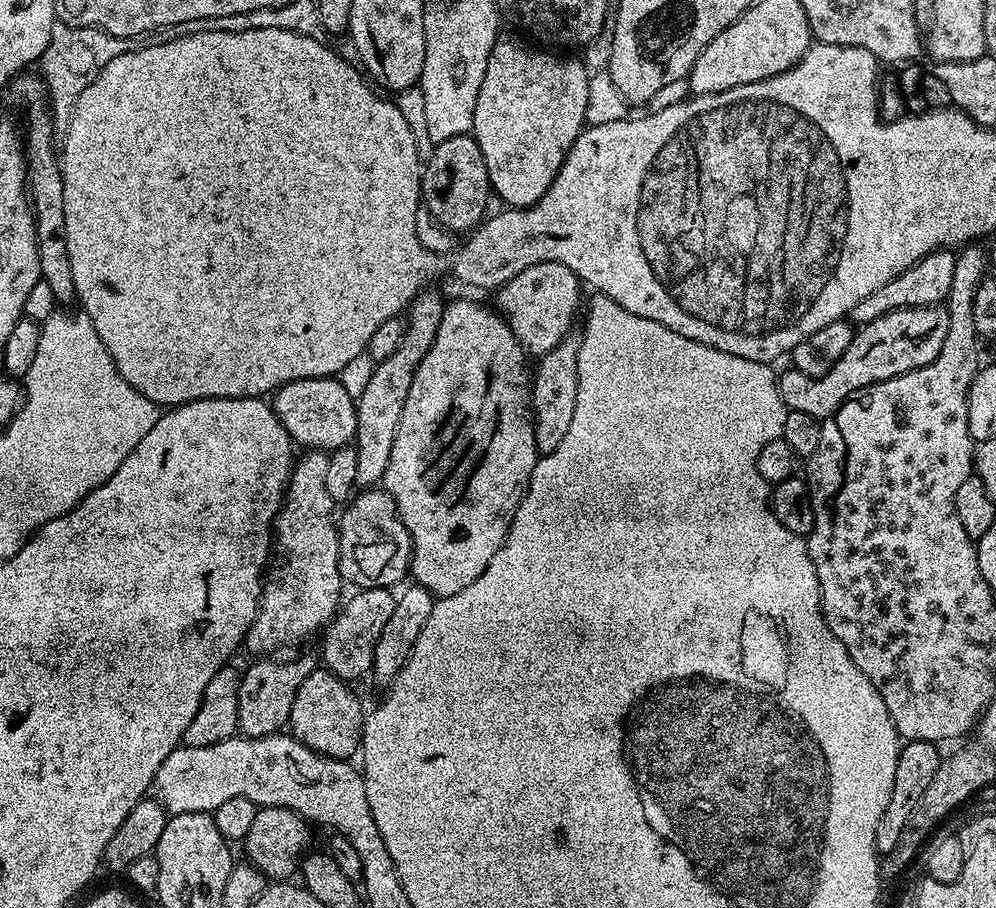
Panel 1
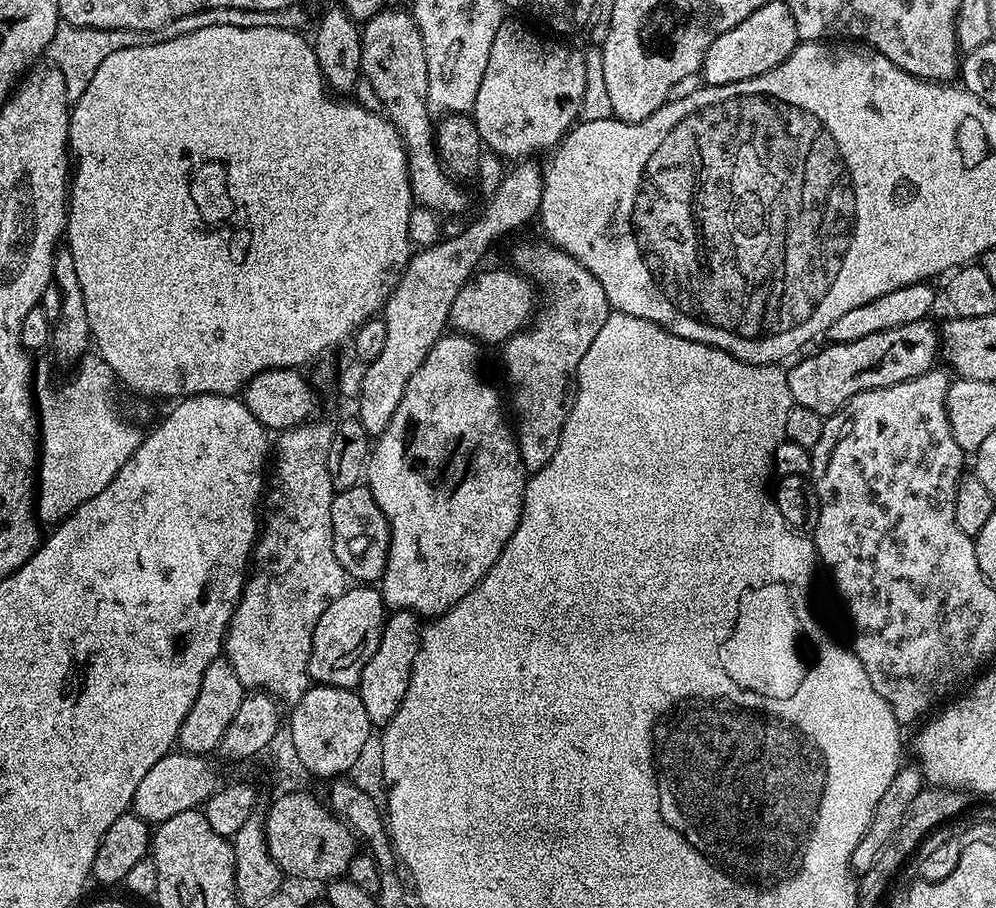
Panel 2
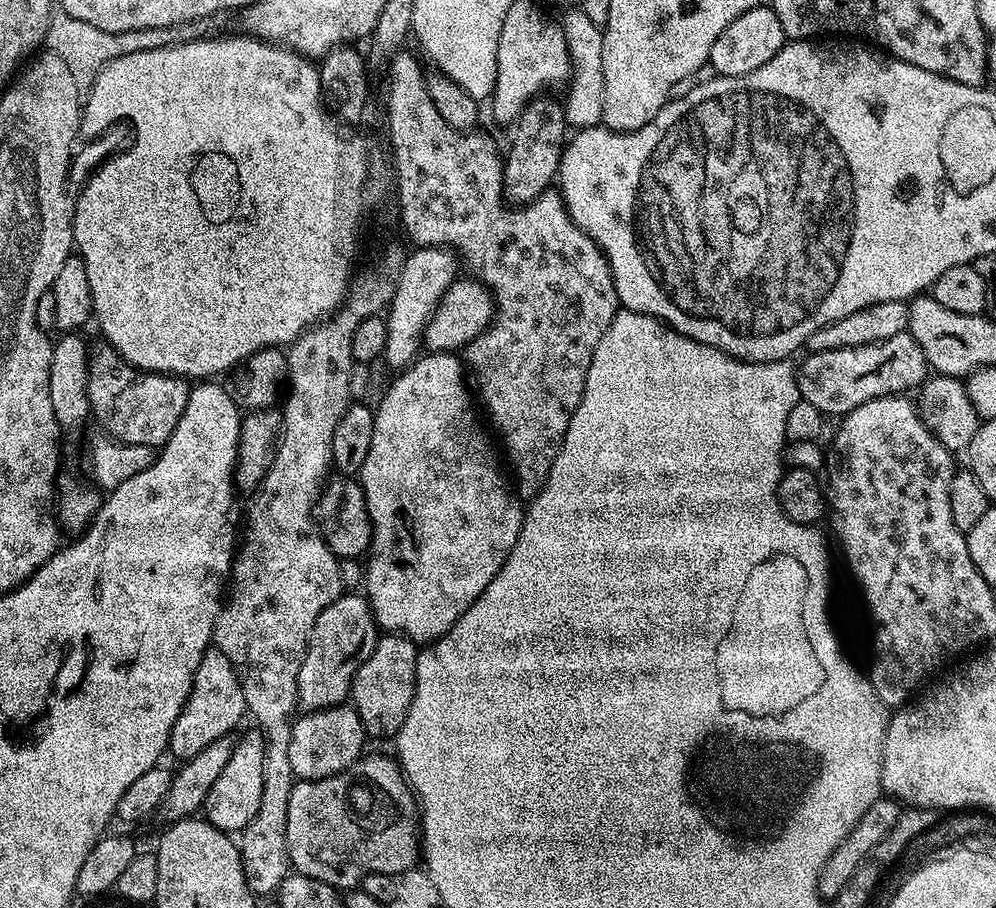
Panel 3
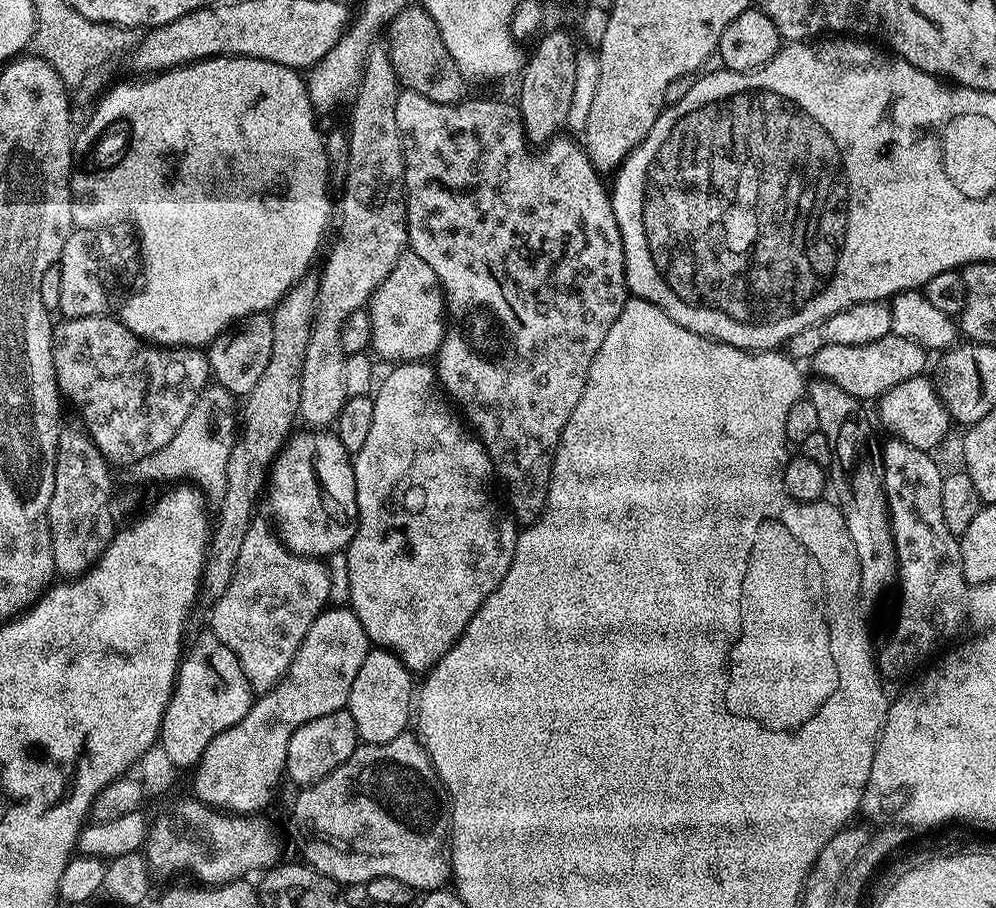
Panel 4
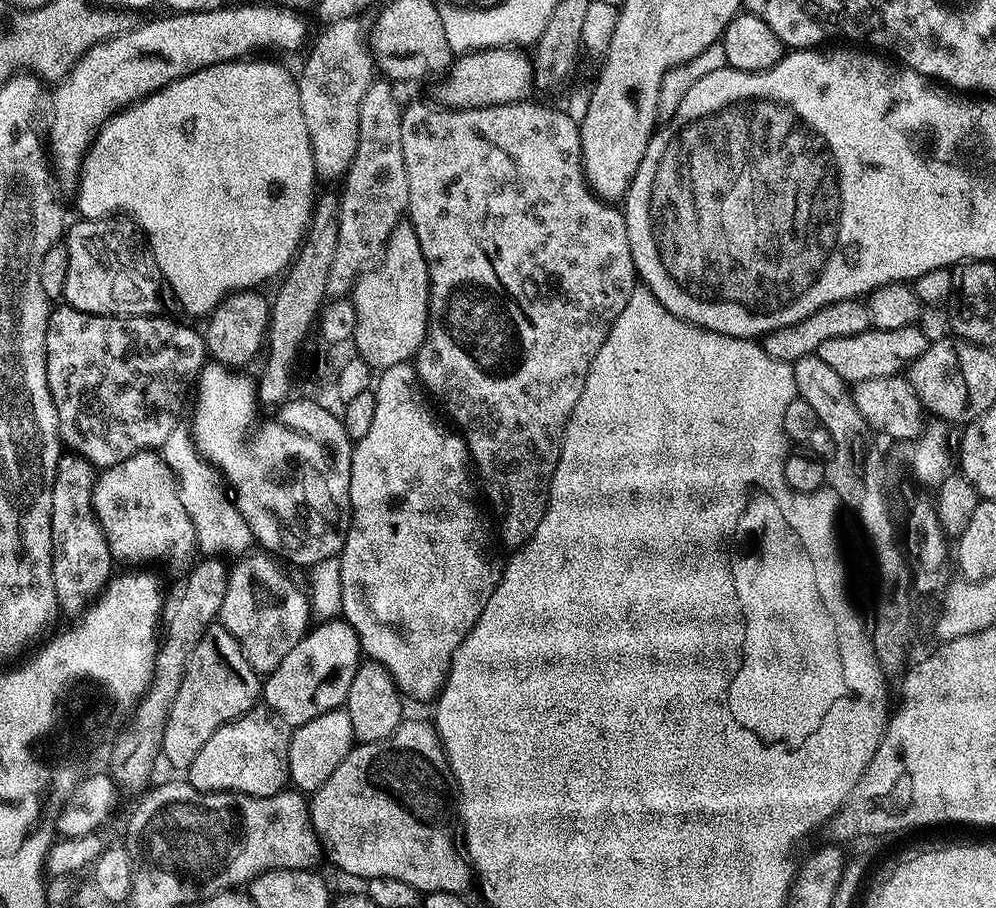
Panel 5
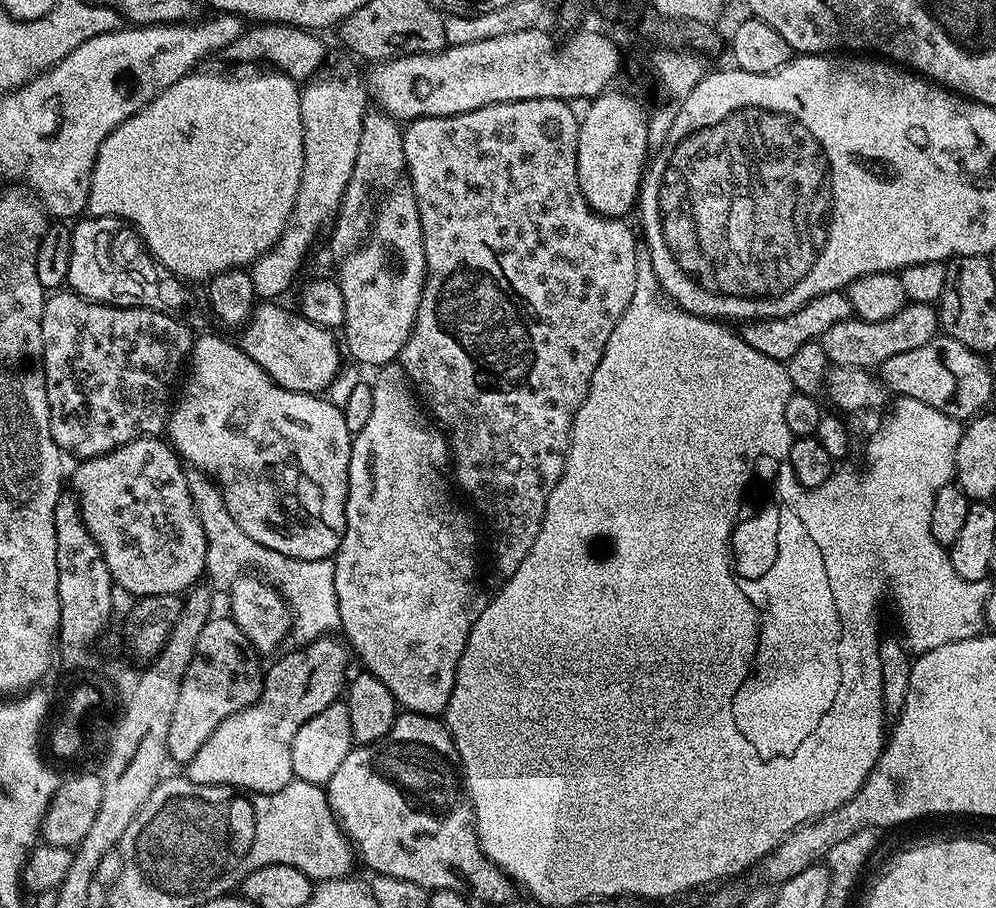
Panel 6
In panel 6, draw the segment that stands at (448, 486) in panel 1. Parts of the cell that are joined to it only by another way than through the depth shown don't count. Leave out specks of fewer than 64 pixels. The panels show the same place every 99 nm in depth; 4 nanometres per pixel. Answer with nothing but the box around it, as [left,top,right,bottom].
[334,362,486,717]

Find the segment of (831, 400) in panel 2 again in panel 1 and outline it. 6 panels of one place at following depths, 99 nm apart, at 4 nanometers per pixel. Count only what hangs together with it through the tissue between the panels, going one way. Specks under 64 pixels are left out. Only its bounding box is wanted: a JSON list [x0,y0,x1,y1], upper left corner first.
[778,304,950,418]

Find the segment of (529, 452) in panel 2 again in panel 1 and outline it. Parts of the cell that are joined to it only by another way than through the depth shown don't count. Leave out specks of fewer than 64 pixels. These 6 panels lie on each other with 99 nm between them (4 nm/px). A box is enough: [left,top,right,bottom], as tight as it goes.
[530,334,581,456]

